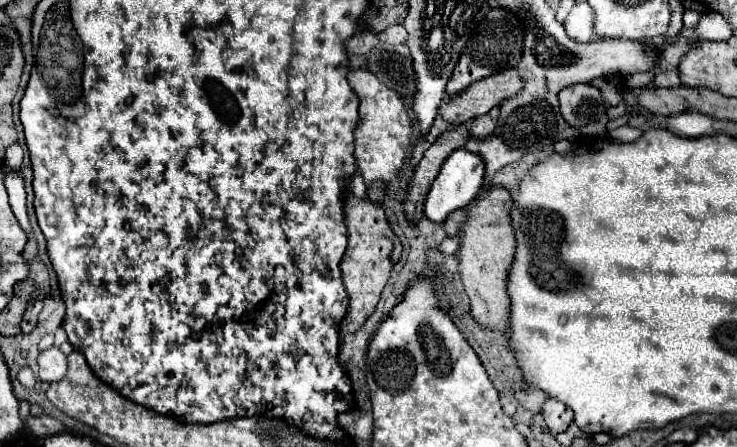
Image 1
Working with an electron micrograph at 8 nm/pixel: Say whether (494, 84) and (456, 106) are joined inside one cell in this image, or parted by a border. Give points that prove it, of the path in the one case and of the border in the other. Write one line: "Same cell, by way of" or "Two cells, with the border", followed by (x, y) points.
Same cell, by way of (475, 94)

